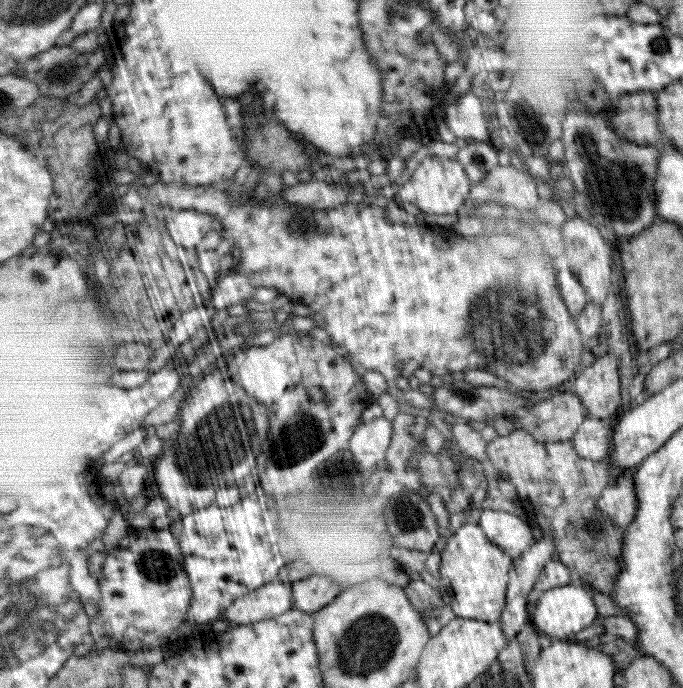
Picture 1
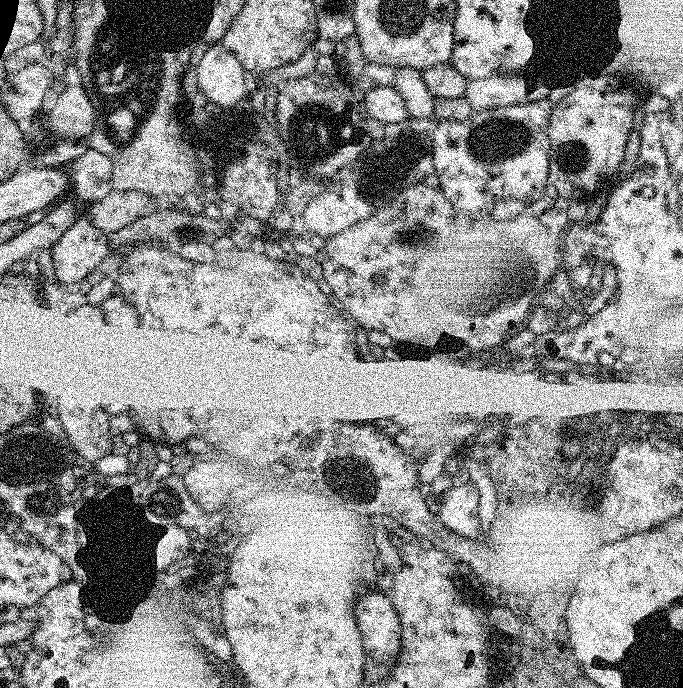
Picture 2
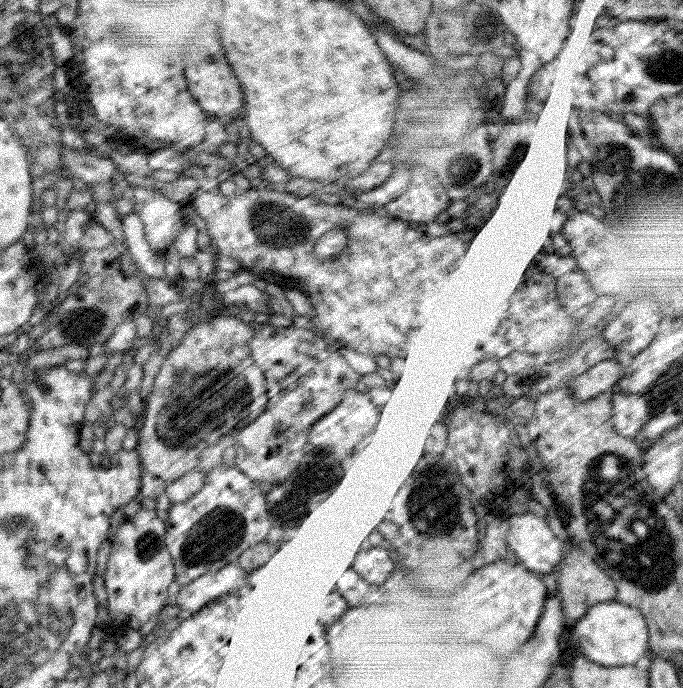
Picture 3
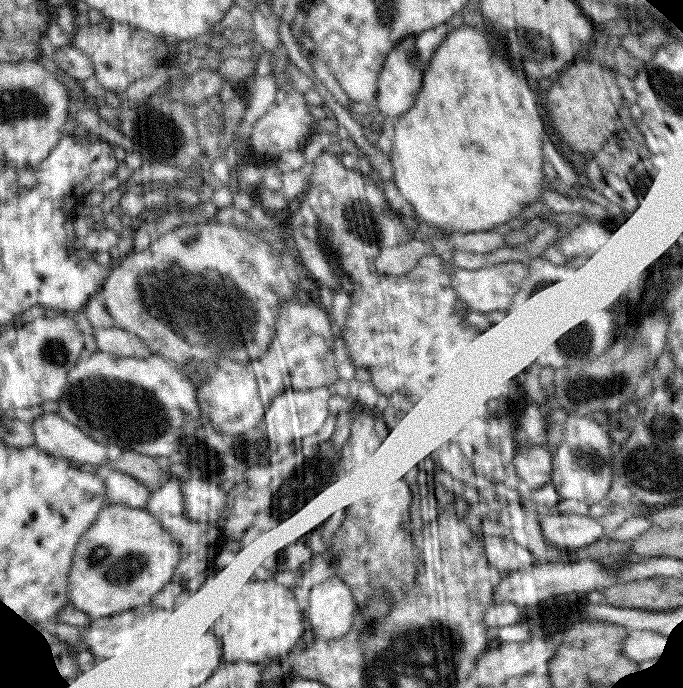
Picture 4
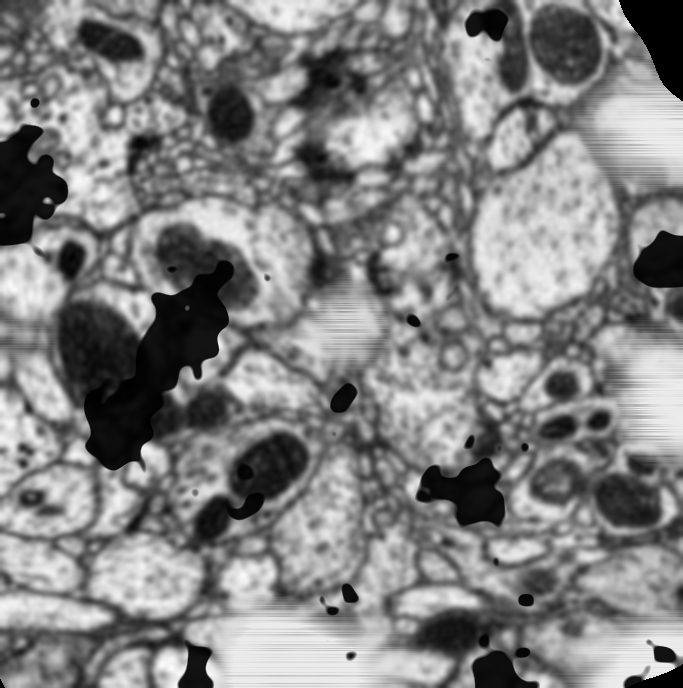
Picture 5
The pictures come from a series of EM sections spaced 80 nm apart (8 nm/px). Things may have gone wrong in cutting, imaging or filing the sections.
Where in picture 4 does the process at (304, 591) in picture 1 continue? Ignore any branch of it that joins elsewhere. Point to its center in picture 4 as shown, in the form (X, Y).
(124, 491)

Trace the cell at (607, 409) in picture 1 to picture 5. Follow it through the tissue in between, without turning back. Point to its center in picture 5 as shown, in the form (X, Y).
(513, 552)

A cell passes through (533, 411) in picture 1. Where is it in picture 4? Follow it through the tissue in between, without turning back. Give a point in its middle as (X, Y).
(506, 556)

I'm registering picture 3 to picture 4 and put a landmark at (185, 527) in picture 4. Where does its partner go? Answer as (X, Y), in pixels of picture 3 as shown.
(382, 597)

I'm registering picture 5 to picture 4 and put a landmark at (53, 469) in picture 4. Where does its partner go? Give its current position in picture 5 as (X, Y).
(28, 424)

